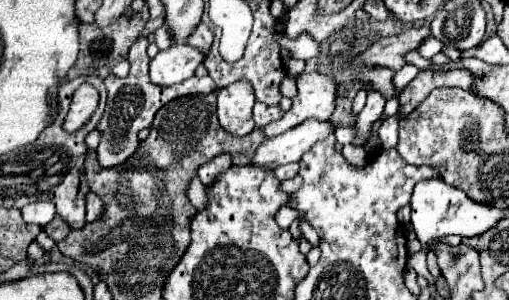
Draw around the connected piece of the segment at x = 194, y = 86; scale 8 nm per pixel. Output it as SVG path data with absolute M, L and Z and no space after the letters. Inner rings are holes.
M140 36L136 38L136 42L132 44L130 48L130 54L128 54L128 62L130 62L130 76L128 78L118 78L118 76L108 76L106 78L106 88L108 88L108 104L106 104L106 112L98 124L98 130L104 132L104 138L98 146L98 162L104 166L104 168L110 168L110 166L118 166L122 164L128 156L134 154L134 150L138 148L140 140L138 140L138 130L142 128L148 128L152 124L152 118L154 114L170 100L174 98L180 98L180 96L190 96L190 94L208 94L208 92L214 92L214 80L210 80L210 76L204 76L204 78L198 78L198 76L192 76L190 80L182 82L182 84L176 84L176 86L170 86L170 88L162 88L162 86L156 86L150 82L150 76L148 76L148 38Z

